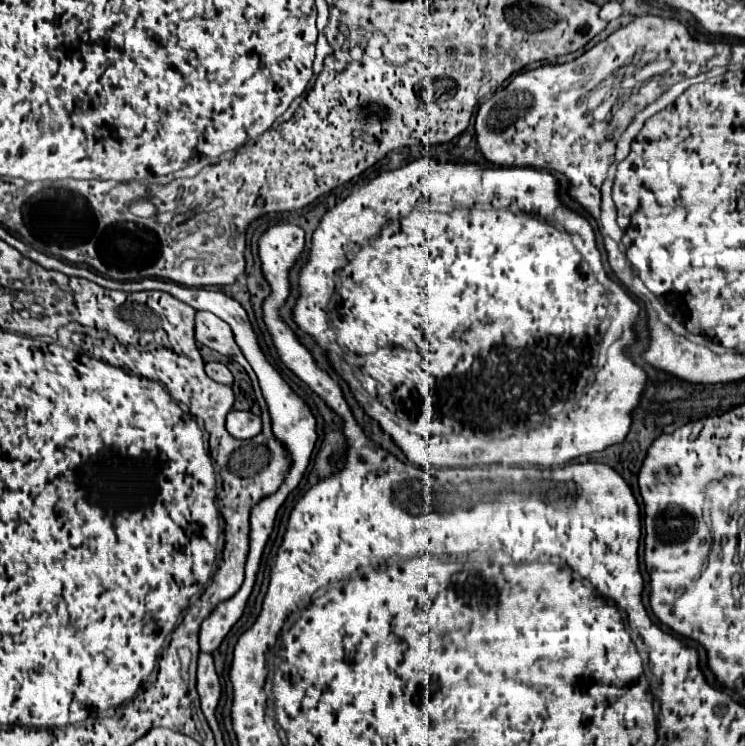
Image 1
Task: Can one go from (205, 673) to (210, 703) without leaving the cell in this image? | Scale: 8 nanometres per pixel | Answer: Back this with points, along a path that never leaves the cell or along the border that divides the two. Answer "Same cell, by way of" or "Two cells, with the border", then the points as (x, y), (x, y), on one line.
Same cell, by way of (204, 688)

